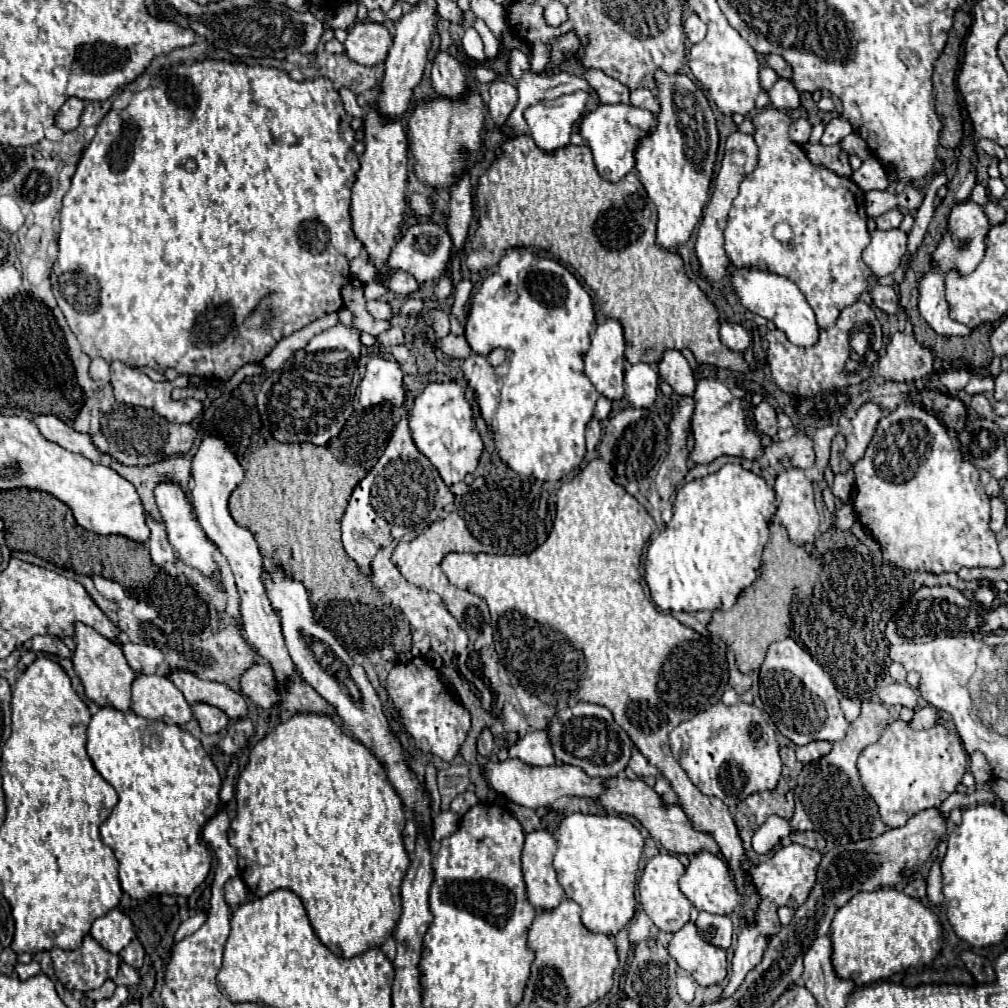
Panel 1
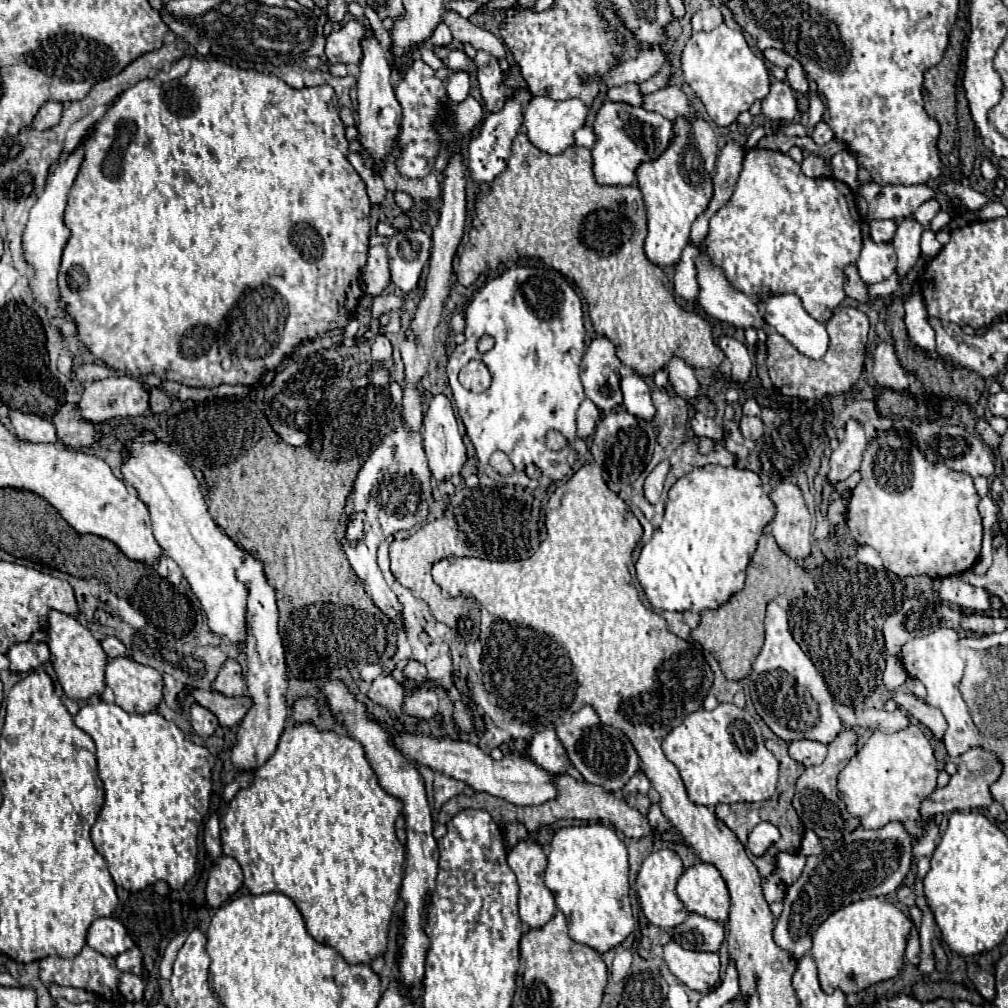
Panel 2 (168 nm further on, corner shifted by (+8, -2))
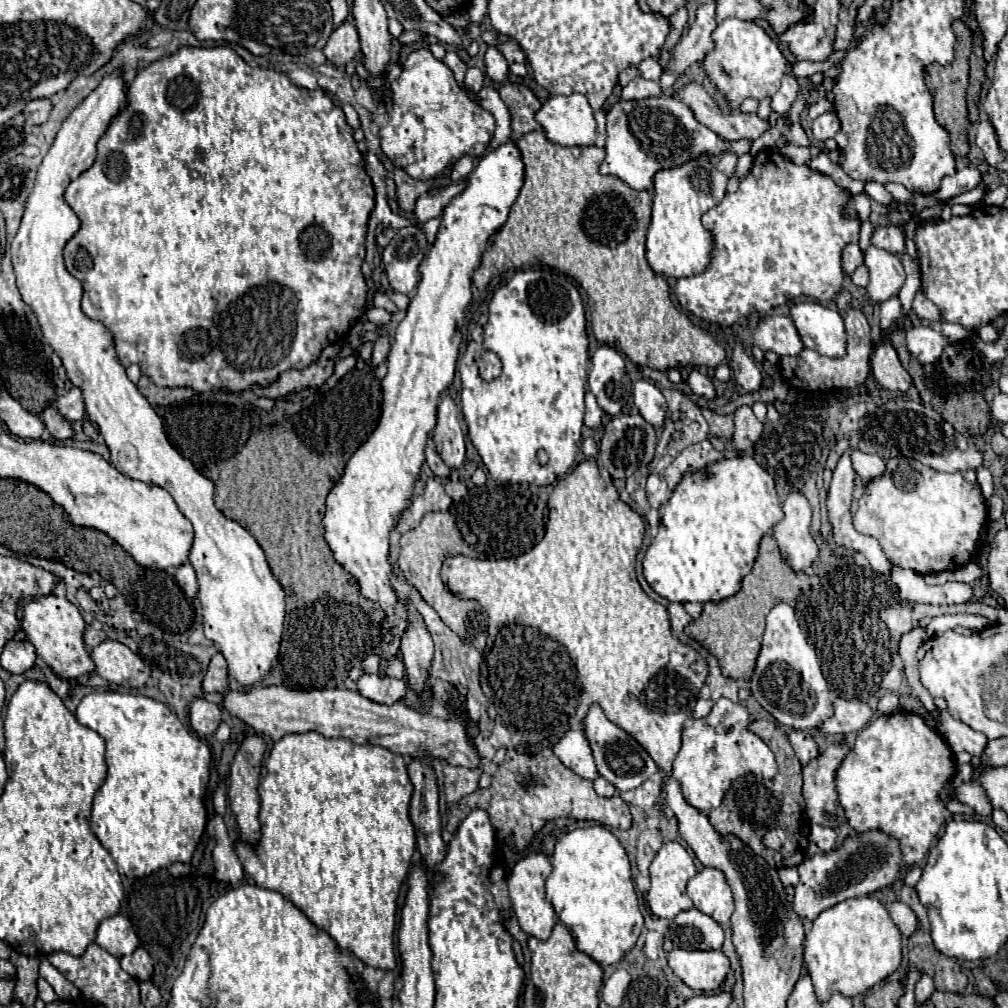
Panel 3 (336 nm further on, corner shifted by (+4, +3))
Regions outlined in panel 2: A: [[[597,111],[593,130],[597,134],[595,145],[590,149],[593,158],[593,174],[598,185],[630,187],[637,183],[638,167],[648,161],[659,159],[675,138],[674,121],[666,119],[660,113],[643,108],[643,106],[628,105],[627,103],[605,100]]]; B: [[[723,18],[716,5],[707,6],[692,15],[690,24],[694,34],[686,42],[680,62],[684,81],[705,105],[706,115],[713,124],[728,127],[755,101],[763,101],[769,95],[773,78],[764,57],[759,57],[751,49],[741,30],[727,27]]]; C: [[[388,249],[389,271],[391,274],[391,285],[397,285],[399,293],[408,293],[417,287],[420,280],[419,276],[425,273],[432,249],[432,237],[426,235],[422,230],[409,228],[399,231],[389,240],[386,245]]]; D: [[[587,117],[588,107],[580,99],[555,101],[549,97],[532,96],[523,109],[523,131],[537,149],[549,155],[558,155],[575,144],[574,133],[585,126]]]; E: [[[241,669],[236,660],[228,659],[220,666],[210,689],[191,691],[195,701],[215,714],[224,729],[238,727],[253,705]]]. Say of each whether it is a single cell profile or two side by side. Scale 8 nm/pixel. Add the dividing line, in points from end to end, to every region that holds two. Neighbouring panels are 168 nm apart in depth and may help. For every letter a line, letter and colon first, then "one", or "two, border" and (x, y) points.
A: one
B: two, border (722, 23), (708, 31), (693, 32)
C: one
D: one
E: two, border (209, 689), (220, 692), (224, 696), (239, 696), (246, 693)

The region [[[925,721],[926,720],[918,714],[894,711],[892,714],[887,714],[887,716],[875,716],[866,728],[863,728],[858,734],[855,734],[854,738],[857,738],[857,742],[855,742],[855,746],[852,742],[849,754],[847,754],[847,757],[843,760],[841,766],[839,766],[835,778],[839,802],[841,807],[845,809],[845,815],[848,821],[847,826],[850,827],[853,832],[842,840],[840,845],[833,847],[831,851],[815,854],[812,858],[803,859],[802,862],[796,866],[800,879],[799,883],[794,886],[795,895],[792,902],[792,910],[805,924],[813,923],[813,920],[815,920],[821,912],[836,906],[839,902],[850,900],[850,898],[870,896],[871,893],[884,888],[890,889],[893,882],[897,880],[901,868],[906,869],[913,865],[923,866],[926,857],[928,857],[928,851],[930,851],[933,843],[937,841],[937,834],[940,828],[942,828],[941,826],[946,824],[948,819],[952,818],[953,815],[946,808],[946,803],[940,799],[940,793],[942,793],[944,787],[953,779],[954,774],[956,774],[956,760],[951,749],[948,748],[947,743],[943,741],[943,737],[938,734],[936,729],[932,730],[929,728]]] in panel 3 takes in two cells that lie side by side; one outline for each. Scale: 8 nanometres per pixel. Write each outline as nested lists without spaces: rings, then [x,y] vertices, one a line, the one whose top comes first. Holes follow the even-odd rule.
[[[894,711],[892,714],[887,714],[883,716],[875,716],[871,719],[869,725],[863,730],[860,730],[858,734],[855,734],[854,738],[857,738],[857,742],[852,742],[851,749],[847,757],[839,766],[835,783],[836,791],[838,794],[839,802],[841,807],[845,809],[845,815],[847,818],[847,826],[852,829],[854,833],[868,832],[870,830],[882,830],[887,835],[893,836],[893,838],[899,840],[899,845],[902,851],[902,857],[900,862],[900,867],[906,869],[911,866],[923,866],[926,857],[928,857],[928,851],[932,847],[933,843],[937,841],[937,834],[940,831],[941,826],[946,824],[948,819],[952,818],[952,813],[946,808],[946,803],[940,799],[940,793],[944,790],[944,787],[953,779],[954,774],[956,774],[956,760],[950,748],[948,748],[947,743],[943,741],[943,737],[938,734],[936,729],[931,729],[925,722],[926,720],[919,716],[918,714],[913,714],[905,711]]]
[[[882,830],[852,832],[831,851],[803,859],[796,866],[800,879],[794,886],[792,910],[808,925],[813,923],[821,912],[836,906],[839,902],[870,896],[871,893],[884,888],[890,889],[902,868],[900,867],[901,857],[899,840]]]

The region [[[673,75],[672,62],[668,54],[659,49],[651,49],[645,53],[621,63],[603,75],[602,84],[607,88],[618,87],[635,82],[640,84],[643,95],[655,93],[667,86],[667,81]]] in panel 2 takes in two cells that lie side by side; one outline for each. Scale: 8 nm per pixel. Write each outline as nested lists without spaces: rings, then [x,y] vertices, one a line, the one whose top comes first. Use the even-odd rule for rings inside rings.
[[[651,49],[645,53],[621,63],[616,69],[613,69],[603,75],[602,84],[607,88],[618,87],[623,84],[635,82],[638,84],[648,81],[654,75],[657,75],[666,64],[668,54],[659,49]]]
[[[668,58],[666,60],[666,64],[663,64],[663,68],[657,75],[651,77],[648,81],[644,81],[644,83],[640,84],[640,90],[642,90],[643,95],[655,93],[659,91],[659,89],[663,89],[663,87],[667,86],[667,81],[670,76],[673,75],[673,66],[672,62]]]

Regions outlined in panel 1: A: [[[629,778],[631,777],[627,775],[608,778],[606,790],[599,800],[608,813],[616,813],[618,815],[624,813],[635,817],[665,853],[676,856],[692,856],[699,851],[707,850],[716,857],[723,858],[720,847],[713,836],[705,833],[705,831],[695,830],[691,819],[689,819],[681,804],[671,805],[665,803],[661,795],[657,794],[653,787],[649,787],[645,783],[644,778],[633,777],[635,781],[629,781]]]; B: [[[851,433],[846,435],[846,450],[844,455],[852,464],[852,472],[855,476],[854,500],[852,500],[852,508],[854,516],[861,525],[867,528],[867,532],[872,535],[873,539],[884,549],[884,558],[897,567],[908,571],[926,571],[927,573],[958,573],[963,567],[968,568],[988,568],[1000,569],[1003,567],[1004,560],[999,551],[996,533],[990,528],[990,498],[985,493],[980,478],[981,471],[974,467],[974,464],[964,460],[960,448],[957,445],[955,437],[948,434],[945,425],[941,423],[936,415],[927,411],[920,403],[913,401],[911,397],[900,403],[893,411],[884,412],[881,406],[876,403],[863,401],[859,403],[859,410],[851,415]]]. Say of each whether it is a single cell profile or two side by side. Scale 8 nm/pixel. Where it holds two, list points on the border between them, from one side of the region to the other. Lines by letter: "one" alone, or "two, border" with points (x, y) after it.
A: one
B: two, border (885, 413), (878, 421), (866, 449), (852, 464)

